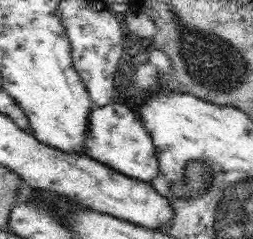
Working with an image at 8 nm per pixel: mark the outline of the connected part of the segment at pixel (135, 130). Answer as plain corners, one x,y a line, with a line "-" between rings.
121,104
93,106
89,112
87,132
85,132
84,153
114,171
147,183
151,183
159,173
157,151
151,140
151,135
145,130
135,109

